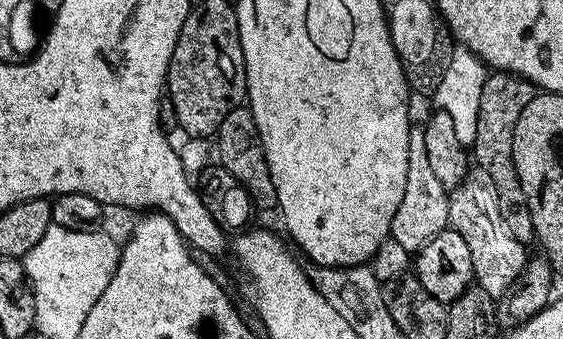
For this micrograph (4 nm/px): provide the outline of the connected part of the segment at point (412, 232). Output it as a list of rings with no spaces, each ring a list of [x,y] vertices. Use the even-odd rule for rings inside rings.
[[[414,128],[408,140],[408,180],[404,184],[404,200],[400,200],[400,208],[396,208],[396,216],[392,216],[390,237],[401,244],[405,250],[417,252],[428,244],[442,230],[447,229],[450,217],[450,196],[440,184],[436,172],[432,172],[432,163],[428,161],[428,151],[424,144],[424,129]]]

